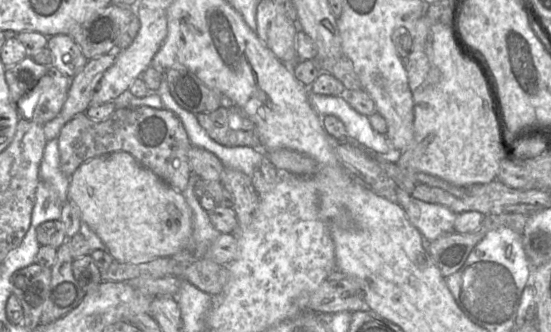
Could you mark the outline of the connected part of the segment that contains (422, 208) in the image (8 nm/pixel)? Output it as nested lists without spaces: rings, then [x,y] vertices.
[[[399,186],[396,203],[426,242],[454,232],[456,214],[447,207],[414,198]]]

